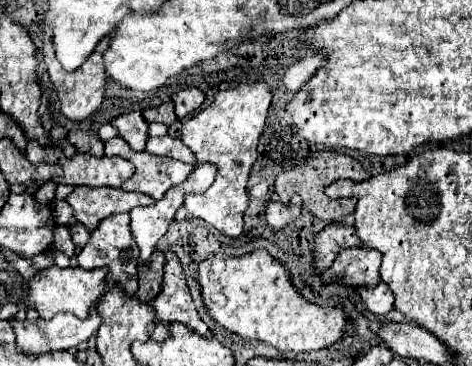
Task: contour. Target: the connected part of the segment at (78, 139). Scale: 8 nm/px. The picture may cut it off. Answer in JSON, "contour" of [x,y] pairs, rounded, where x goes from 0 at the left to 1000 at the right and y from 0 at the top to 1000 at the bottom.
{"contour":[[[150,358],[142,369],[150,396],[163,402],[167,418],[189,418],[197,429],[218,429],[218,385],[197,358]]]}

